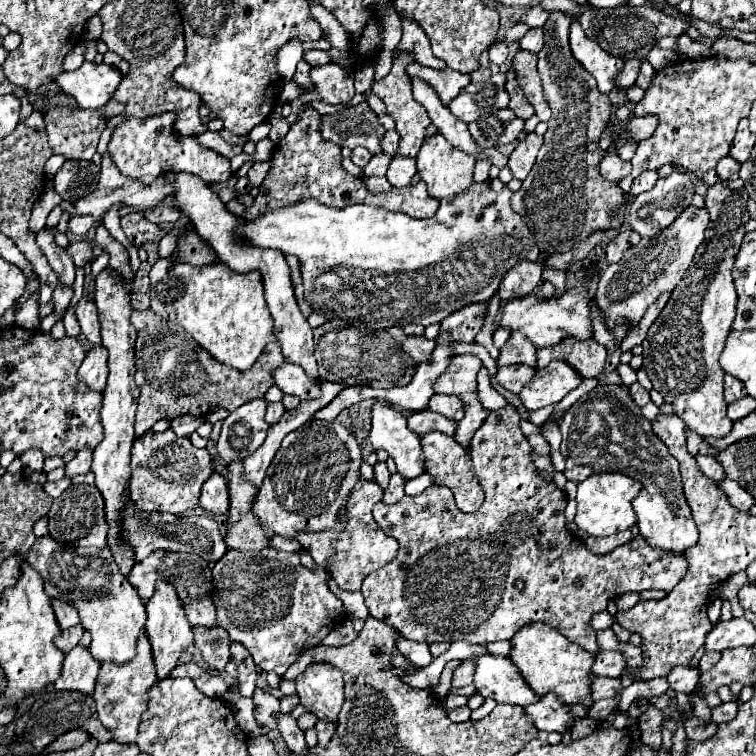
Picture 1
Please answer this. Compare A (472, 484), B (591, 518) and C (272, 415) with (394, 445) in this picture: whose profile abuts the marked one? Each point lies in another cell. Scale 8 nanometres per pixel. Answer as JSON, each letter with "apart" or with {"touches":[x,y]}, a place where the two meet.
{"A":{"touches":[422,454]},"B":"apart","C":"apart"}

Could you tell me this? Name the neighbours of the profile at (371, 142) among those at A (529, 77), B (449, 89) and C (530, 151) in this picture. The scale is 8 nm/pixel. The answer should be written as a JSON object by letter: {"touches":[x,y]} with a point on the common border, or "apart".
{"A":"apart","B":"apart","C":"apart"}

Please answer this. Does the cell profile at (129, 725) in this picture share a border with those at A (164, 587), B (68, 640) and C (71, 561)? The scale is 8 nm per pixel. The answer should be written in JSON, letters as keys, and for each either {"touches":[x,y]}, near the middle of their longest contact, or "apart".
{"A":{"touches":[151,653]},"B":"apart","C":{"touches":[129,659]}}

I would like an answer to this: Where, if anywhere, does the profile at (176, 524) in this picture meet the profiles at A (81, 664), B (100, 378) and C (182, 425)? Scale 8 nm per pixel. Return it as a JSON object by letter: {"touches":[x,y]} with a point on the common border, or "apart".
{"A":"apart","B":"apart","C":"apart"}

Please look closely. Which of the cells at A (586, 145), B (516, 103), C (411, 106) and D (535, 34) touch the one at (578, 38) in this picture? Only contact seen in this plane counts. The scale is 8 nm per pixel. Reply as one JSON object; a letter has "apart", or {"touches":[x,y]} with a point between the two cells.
{"A":{"touches":[580,63]},"B":"apart","C":"apart","D":"apart"}

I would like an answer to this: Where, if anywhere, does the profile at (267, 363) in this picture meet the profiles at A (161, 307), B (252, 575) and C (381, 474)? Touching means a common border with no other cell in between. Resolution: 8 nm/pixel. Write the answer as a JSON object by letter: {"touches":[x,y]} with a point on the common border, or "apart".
{"A":{"touches":[205,349]},"B":"apart","C":"apart"}

